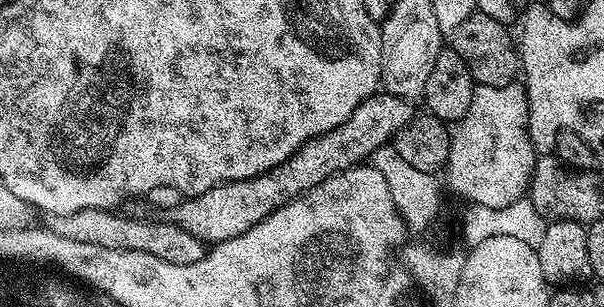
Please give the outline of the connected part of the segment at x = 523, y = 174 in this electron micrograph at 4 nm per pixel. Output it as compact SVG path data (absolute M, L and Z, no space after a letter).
M516 82L508 83L506 87L478 86L473 92L471 109L467 109L467 117L461 119L455 131L455 138L449 145L449 162L447 164L447 172L449 171L449 183L447 179L448 190L450 187L459 198L466 199L466 204L469 205L476 205L479 207L506 207L515 201L526 198L529 190L529 179L533 175L533 167L537 164L538 158L539 152L535 144L529 140L529 98L525 96L524 86L518 85Z

